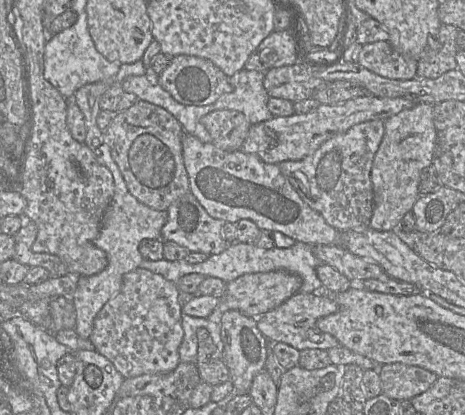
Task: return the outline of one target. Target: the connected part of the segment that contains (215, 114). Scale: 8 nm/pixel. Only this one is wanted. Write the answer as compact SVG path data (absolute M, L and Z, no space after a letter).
M228 109L212 111L200 121L211 136L211 143L225 151L241 149L251 126L243 113Z

